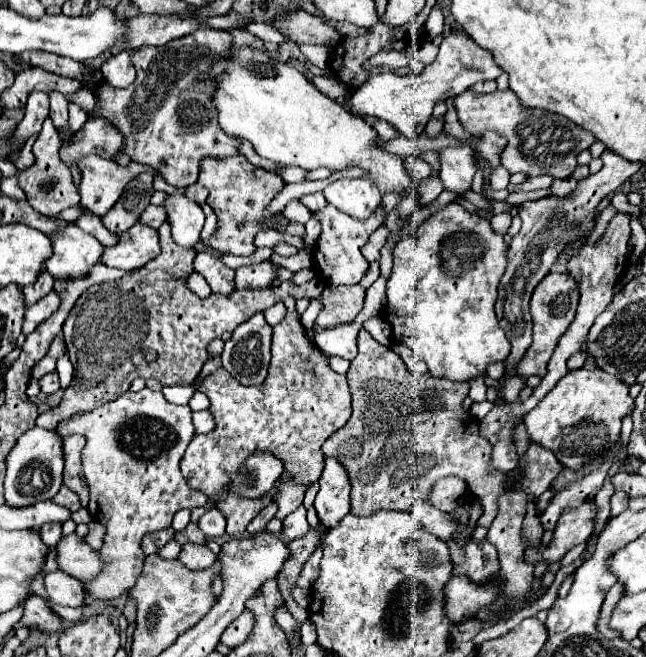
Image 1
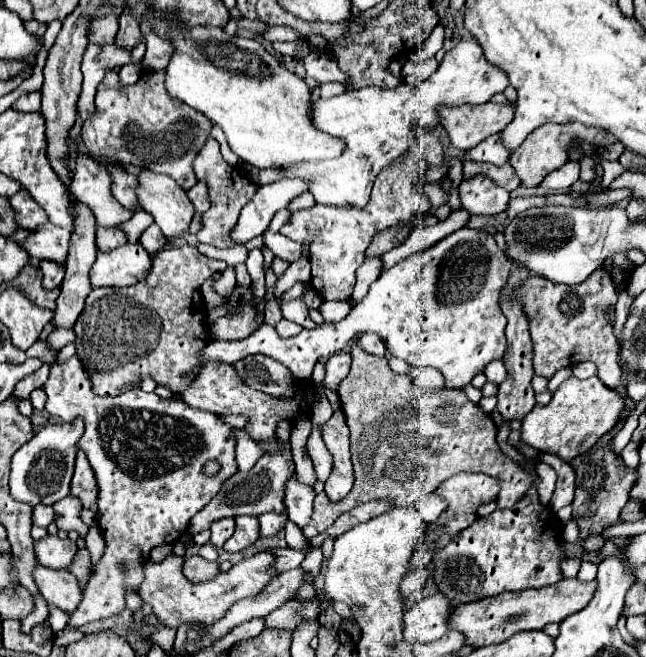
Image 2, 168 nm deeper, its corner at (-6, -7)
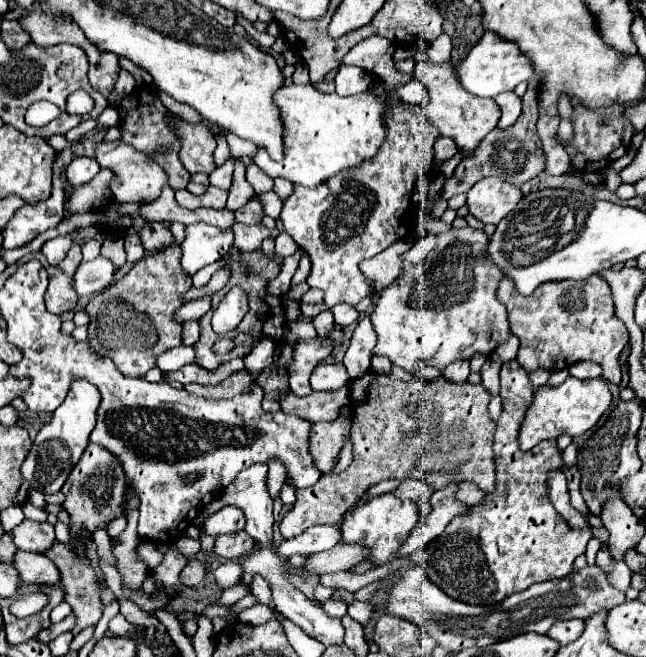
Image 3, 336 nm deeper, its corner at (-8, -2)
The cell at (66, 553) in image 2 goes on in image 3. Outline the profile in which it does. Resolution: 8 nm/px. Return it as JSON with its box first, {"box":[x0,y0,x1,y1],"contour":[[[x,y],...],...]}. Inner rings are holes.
{"box":[10,519,54,553],"contour":[[[24,519],[20,525],[16,525],[10,531],[10,535],[18,549],[44,553],[48,549],[48,545],[52,545],[52,541],[54,541],[54,527],[48,523]]]}

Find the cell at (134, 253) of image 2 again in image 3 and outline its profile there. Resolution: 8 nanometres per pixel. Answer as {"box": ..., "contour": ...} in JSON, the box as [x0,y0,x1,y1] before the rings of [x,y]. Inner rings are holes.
{"box":[72,255,114,297],"contour":[[[102,255],[92,261],[82,261],[82,265],[78,265],[76,273],[72,275],[72,287],[78,297],[96,295],[114,283],[114,273],[114,265]]]}

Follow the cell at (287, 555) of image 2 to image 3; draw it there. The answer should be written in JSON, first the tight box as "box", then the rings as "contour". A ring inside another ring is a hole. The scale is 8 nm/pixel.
{"box":[280,525,342,559],"contour":[[[314,525],[308,531],[300,533],[292,539],[280,541],[280,557],[286,559],[290,555],[314,555],[326,549],[332,549],[342,539],[342,527],[340,525]]]}

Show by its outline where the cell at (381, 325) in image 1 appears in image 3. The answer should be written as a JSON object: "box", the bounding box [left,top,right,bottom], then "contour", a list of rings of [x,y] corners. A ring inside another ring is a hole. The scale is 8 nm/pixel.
{"box":[342,317,376,379],"contour":[[[364,317],[358,321],[354,329],[350,347],[342,361],[350,379],[358,379],[370,371],[370,353],[374,345],[376,345],[376,333],[372,329],[370,317]]]}

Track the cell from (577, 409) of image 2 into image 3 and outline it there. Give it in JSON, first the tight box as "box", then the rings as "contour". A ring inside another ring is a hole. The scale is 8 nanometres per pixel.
{"box":[518,377,612,451],"contour":[[[568,377],[558,387],[550,387],[550,385],[538,387],[534,393],[534,401],[528,407],[524,421],[520,425],[520,435],[518,435],[520,449],[530,451],[534,445],[538,445],[544,439],[554,439],[560,435],[578,437],[578,435],[586,433],[588,429],[592,429],[598,423],[602,413],[608,409],[610,401],[612,401],[612,395],[610,395],[608,383],[602,377],[598,377],[598,379]]]}

